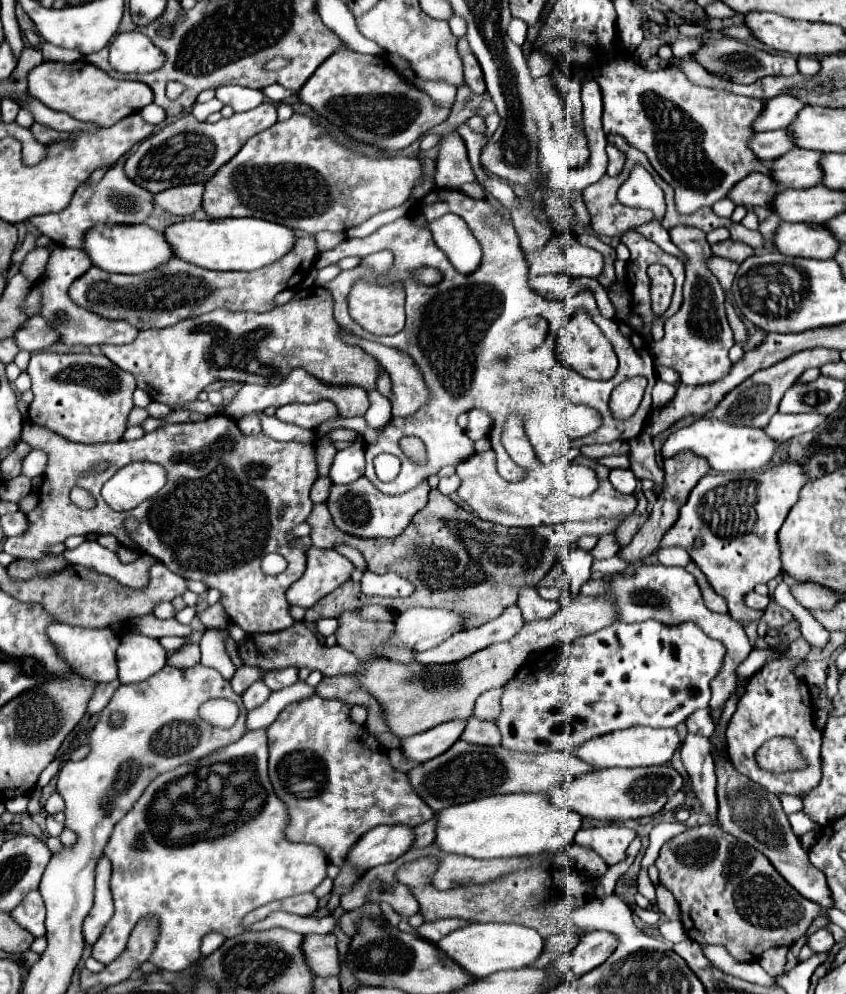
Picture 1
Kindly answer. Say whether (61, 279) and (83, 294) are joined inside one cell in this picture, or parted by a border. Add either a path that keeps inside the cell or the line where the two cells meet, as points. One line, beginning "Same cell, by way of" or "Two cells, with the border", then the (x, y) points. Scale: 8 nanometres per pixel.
Two cells, with the border (92, 267), (71, 284), (68, 293), (71, 300), (77, 306), (85, 308), (85, 310), (89, 310), (93, 314), (98, 314), (98, 317), (100, 317)

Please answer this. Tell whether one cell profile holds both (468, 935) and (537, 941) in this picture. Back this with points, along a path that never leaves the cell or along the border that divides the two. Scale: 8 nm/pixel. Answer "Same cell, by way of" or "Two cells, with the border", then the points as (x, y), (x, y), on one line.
Same cell, by way of (503, 936)

